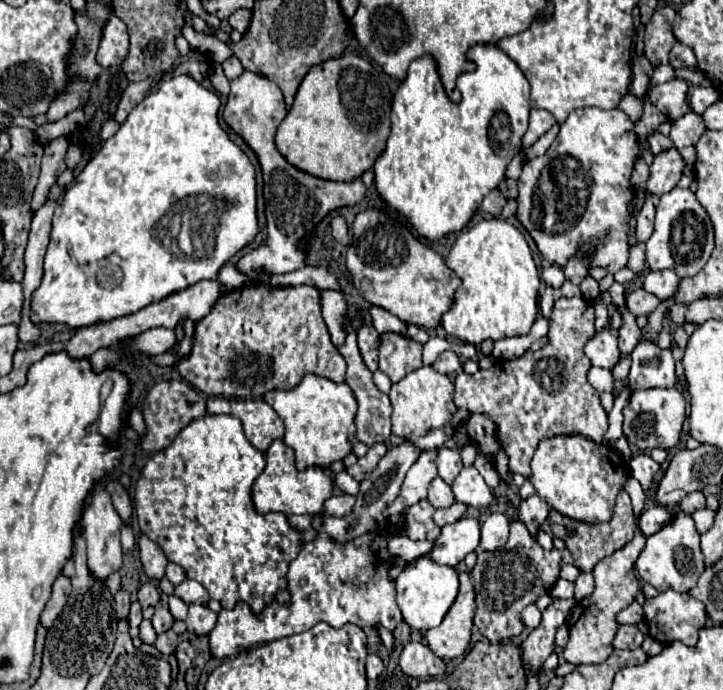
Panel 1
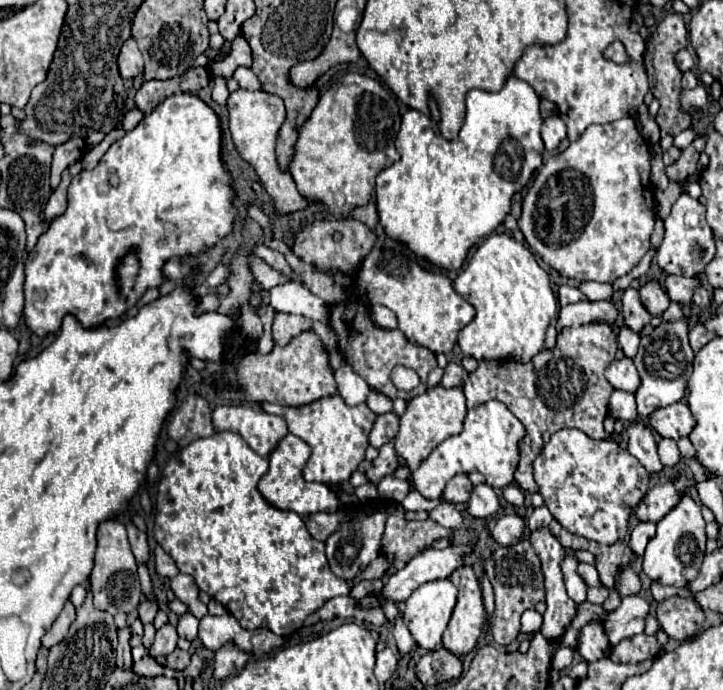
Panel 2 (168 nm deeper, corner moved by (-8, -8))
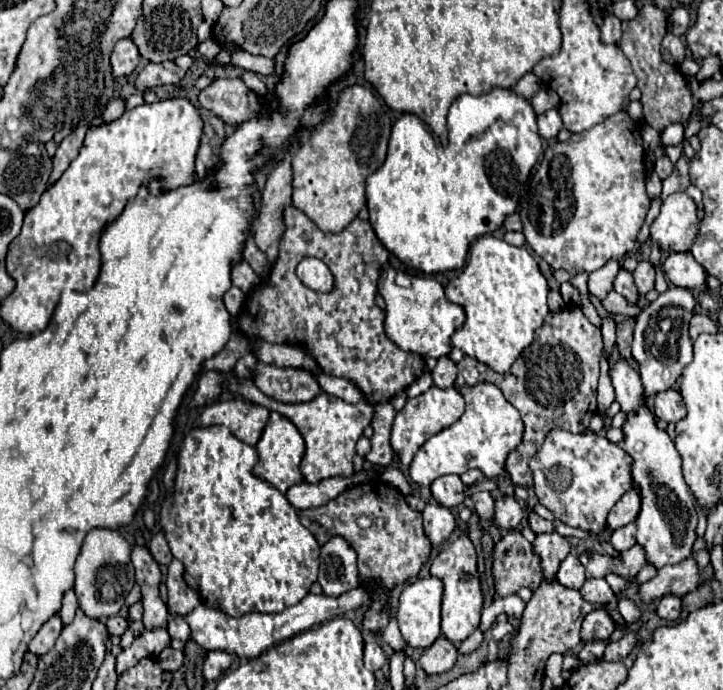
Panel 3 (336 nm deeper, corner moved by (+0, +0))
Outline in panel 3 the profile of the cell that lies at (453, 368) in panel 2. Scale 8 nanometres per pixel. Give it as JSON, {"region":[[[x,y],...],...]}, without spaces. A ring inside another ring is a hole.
{"region":[[[443,356],[437,360],[437,366],[433,368],[433,382],[439,386],[439,388],[449,388],[453,386],[455,382],[455,376],[457,376],[457,366],[451,358]]]}

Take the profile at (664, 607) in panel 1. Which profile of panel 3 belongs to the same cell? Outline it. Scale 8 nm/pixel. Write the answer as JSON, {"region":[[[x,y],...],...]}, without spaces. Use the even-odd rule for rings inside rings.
{"region":[[[667,594],[667,596],[663,596],[661,600],[659,600],[659,604],[657,604],[657,614],[659,614],[659,618],[663,618],[663,620],[667,620],[667,622],[673,622],[673,620],[677,620],[679,616],[681,616],[681,598],[679,596],[673,596],[673,594]]]}

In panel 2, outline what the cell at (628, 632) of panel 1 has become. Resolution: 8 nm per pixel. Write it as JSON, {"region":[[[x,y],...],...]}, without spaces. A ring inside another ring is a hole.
{"region":[[[637,634],[633,638],[627,638],[623,642],[619,642],[617,646],[611,648],[609,658],[613,662],[621,662],[621,664],[633,664],[633,662],[641,662],[647,658],[657,658],[663,654],[661,644],[655,640],[655,636],[647,636],[647,634]]]}

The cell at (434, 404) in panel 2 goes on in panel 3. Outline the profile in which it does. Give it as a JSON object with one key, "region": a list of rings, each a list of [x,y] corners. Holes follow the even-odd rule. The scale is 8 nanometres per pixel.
{"region":[[[431,386],[425,394],[417,398],[407,398],[407,404],[403,410],[397,412],[393,420],[393,430],[391,430],[391,448],[399,456],[401,464],[409,466],[417,450],[429,440],[433,434],[441,432],[443,428],[455,424],[465,412],[465,400],[455,388],[439,388]]]}

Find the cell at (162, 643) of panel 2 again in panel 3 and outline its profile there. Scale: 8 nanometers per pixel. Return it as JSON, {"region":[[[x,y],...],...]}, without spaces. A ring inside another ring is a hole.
{"region":[[[165,628],[145,630],[133,640],[133,644],[127,650],[123,650],[117,656],[117,674],[121,674],[125,668],[135,666],[141,658],[157,658],[161,650],[169,646],[169,640],[171,638]]]}

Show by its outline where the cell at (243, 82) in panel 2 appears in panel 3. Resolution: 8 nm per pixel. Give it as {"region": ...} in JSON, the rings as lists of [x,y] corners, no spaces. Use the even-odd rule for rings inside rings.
{"region":[[[249,70],[241,72],[241,80],[243,80],[243,82],[245,82],[245,86],[247,86],[247,88],[251,88],[255,94],[265,96],[267,88],[265,88],[265,84],[261,82],[261,78],[259,78],[255,72],[249,72]]]}

